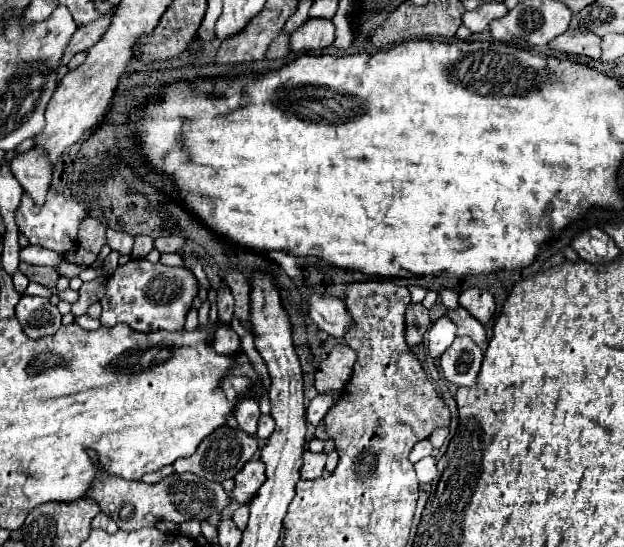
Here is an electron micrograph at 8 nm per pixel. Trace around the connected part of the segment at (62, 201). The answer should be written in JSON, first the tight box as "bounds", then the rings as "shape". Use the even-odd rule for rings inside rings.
{"bounds":[16,190,86,254],"shape":[[[52,190],[46,196],[46,204],[38,208],[26,194],[22,196],[20,208],[16,210],[16,224],[18,230],[30,240],[30,244],[40,244],[48,250],[66,254],[68,250],[76,248],[76,230],[78,224],[84,220],[86,208],[74,196],[58,196]]]}

